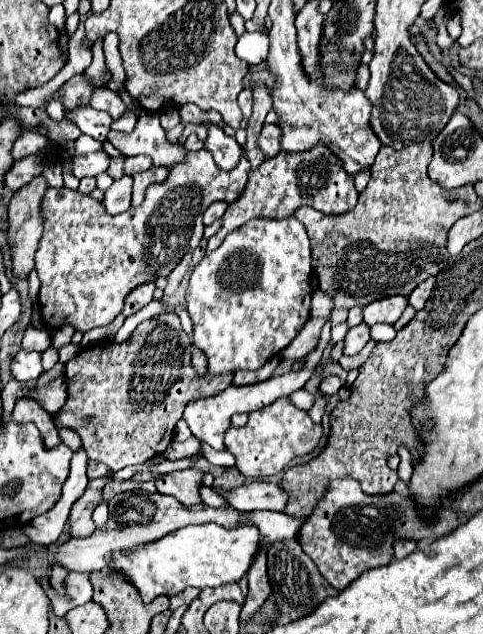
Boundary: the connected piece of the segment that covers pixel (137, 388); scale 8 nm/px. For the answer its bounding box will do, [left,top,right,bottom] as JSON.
[58,314,232,538]

